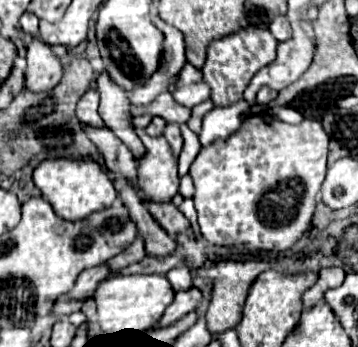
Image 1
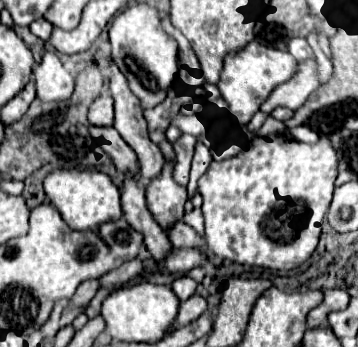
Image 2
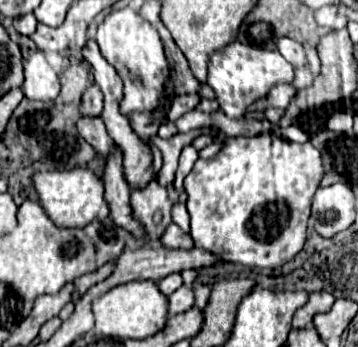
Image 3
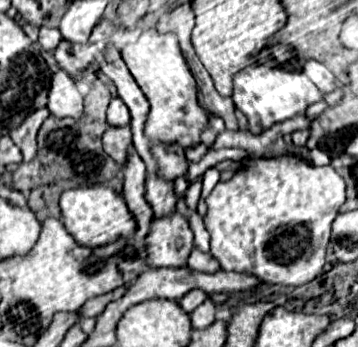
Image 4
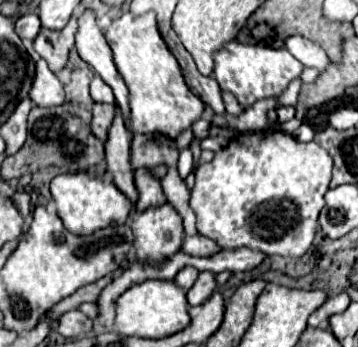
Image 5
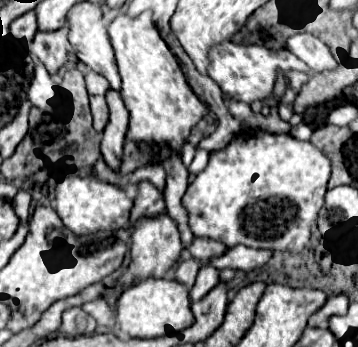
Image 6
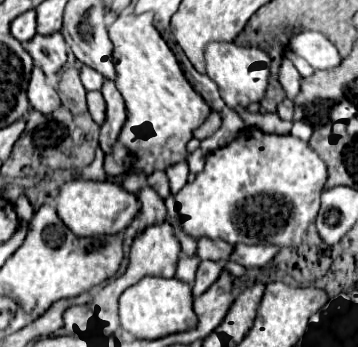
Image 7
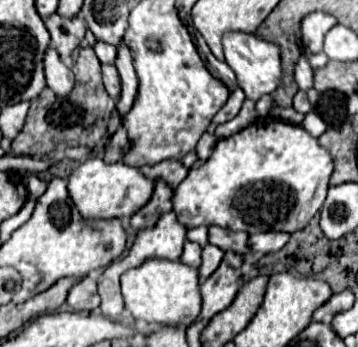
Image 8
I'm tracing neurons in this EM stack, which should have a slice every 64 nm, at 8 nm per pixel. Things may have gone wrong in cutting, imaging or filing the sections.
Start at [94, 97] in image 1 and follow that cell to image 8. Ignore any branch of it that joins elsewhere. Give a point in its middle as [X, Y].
[107, 54]

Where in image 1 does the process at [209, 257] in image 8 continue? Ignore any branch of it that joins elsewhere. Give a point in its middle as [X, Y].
[186, 301]

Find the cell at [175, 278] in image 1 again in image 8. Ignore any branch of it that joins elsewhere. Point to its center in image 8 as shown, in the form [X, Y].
[192, 253]

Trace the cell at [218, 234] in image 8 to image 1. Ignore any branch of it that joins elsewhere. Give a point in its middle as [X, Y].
[174, 222]

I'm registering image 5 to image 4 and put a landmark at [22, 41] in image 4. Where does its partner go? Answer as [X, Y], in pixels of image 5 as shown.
[4, 30]

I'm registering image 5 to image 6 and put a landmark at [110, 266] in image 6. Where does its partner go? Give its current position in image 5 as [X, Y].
[110, 266]

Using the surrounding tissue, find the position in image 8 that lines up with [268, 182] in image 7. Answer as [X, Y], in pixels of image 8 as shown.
[278, 173]

